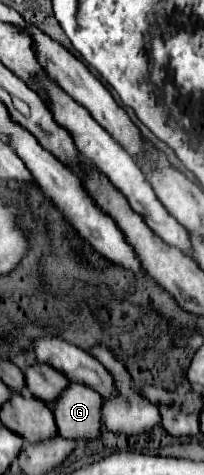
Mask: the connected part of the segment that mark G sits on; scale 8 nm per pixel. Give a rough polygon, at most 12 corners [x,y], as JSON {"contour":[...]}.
{"contour":[[70,382],[50,402],[58,434],[96,438],[102,396]]}

